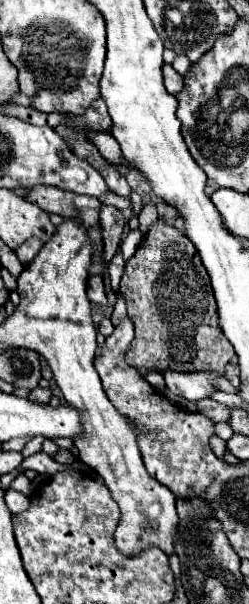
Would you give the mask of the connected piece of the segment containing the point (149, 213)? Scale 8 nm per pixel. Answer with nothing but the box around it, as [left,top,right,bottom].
[138,202,158,232]

